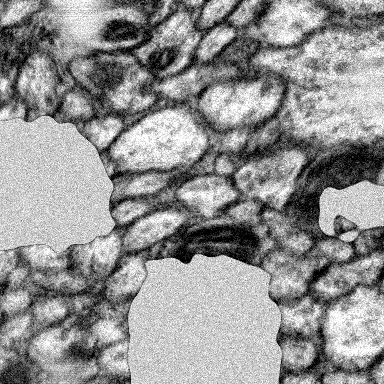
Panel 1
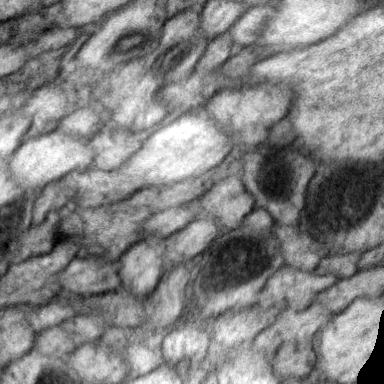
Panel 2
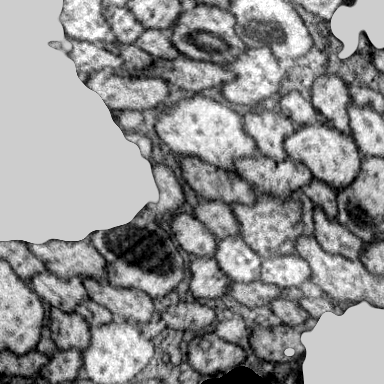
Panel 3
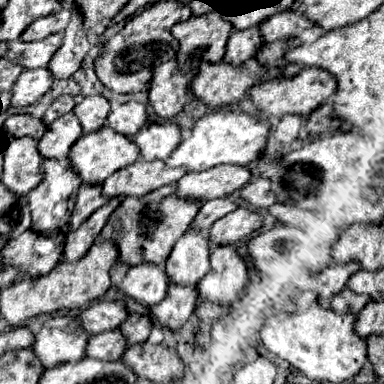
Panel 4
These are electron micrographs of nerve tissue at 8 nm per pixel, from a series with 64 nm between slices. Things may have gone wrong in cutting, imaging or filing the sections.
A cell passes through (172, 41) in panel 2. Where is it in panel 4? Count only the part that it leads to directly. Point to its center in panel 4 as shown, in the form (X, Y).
(203, 38)

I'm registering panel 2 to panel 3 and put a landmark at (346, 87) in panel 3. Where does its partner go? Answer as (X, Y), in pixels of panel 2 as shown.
(37, 91)

